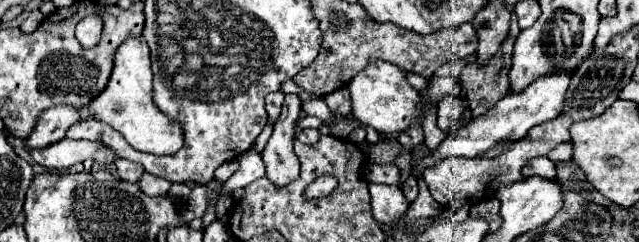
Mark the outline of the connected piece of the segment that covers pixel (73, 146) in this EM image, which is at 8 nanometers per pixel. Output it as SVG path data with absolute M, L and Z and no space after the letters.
M69 138L49 144L41 150L29 150L29 154L37 164L41 164L45 168L69 168L77 162L85 162L87 158L93 158L93 160L97 160L97 164L105 166L117 158L117 154L101 142L69 140Z

